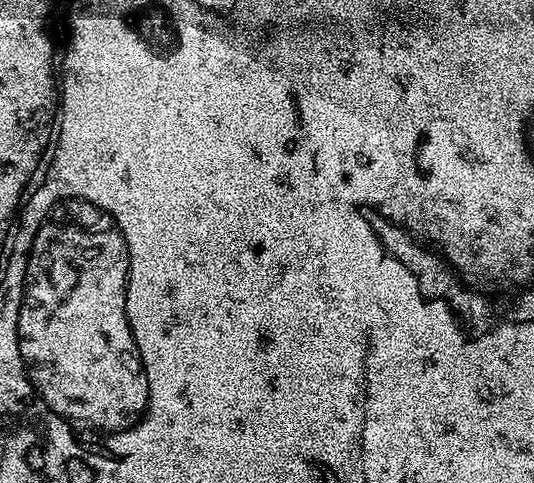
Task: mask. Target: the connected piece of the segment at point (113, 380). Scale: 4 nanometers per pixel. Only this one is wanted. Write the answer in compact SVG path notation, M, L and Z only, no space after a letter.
M65 198L52 205L45 221L36 232L32 243L32 250L28 253L28 265L24 271L24 296L20 300L20 317L18 318L18 338L20 339L20 356L24 359L24 366L28 379L40 397L45 409L49 413L63 416L69 422L85 420L96 428L107 430L123 430L131 428L144 415L148 407L148 383L144 377L144 363L140 360L140 351L132 328L128 325L128 311L126 298L128 297L128 247L124 235L114 222L110 214L106 214L98 206L85 200Z

